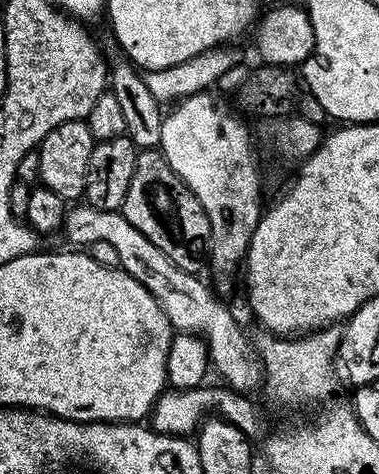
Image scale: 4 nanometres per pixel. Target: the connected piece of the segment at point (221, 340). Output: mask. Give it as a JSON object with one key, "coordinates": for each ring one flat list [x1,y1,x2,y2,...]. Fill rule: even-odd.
{"coordinates":[[77,207,81,208,65,213,63,236,73,243,70,245,88,246,95,242,108,242,115,246,115,250,119,250,121,271,138,280,153,295,155,302,159,302,174,333,189,332,192,336,200,336,209,348,208,363,213,363,214,370,225,379,222,381,235,392,252,393,252,388,256,384,258,387,263,380,258,349,245,337,232,310,200,280,202,277,175,266,175,262,171,262,171,258,167,258,167,254,163,254,163,250,159,250,159,246,155,246,147,234,139,234,139,230,127,222,124,212]]}

